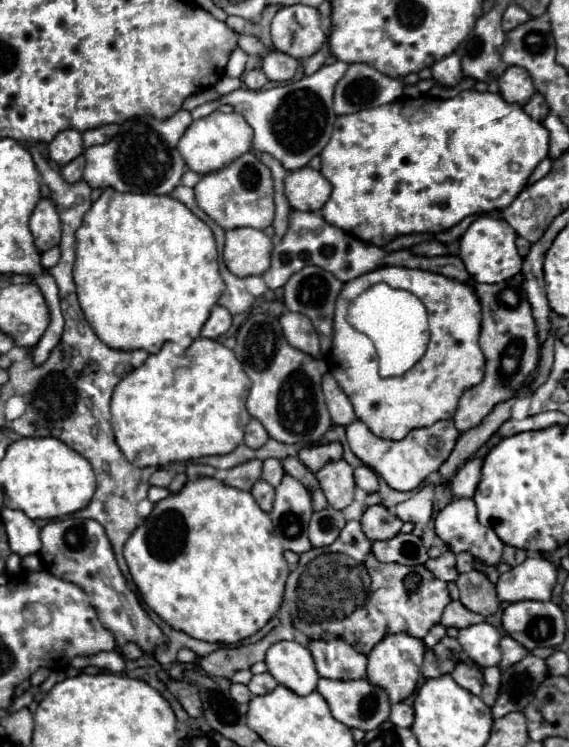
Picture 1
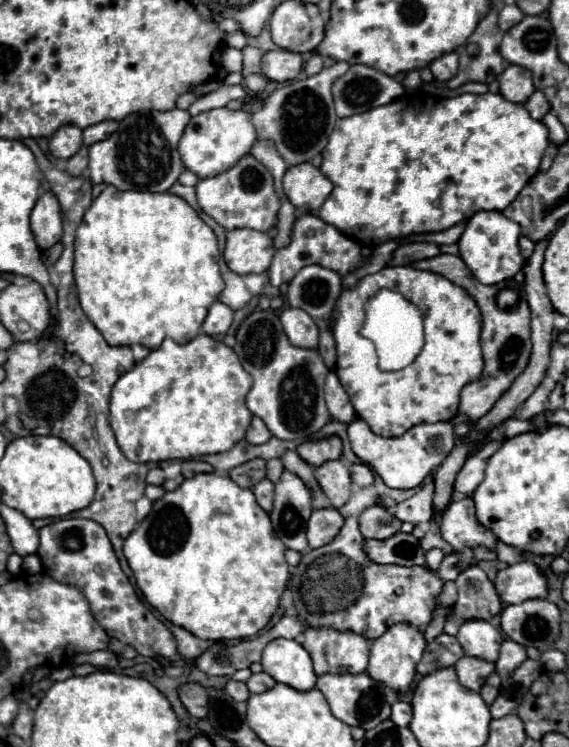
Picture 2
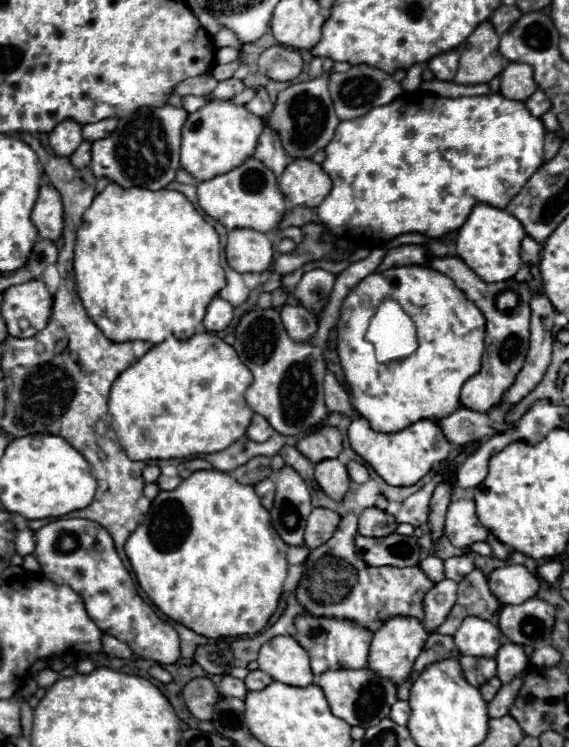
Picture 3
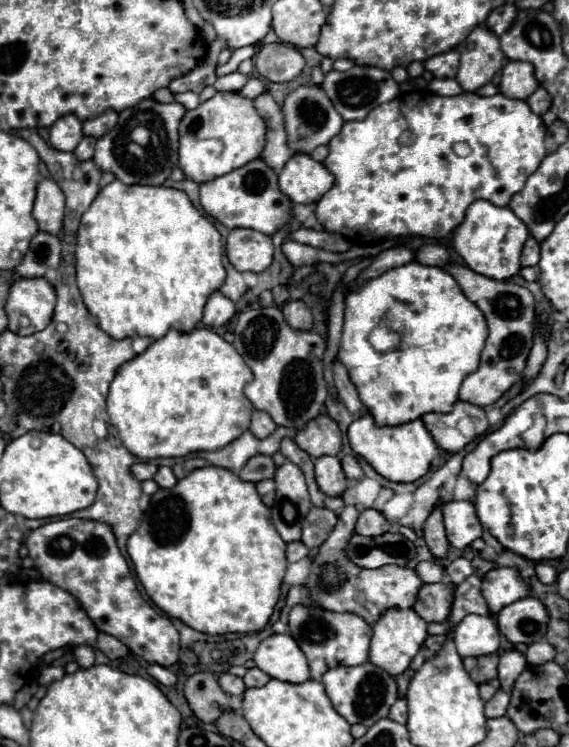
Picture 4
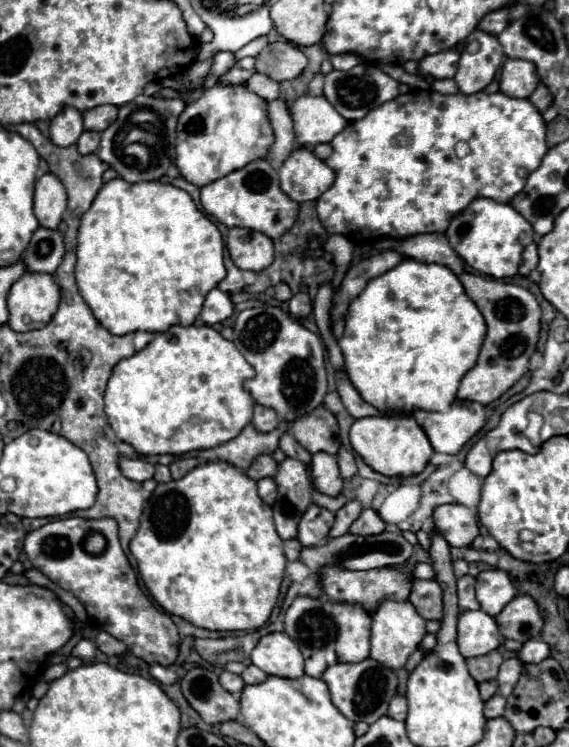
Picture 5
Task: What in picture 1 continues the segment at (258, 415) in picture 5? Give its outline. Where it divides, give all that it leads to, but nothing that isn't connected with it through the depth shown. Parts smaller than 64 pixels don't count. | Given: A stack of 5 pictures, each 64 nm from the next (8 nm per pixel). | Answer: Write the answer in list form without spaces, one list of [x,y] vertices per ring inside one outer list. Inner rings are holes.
[[[250,420],[250,424],[246,426],[246,436],[244,436],[244,444],[252,450],[264,446],[268,440],[268,432],[264,430],[264,426],[256,420]]]

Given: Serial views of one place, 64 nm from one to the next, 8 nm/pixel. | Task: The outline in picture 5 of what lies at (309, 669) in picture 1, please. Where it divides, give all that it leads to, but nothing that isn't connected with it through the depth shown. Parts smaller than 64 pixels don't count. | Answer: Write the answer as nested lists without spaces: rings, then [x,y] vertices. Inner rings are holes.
[[[272,632],[260,638],[250,660],[270,676],[302,678],[306,674],[304,656],[296,646],[296,642],[288,638],[286,632]]]

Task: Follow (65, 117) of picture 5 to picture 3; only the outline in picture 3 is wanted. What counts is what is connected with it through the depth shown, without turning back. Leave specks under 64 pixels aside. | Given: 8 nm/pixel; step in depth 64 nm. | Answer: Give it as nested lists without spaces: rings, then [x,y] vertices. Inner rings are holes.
[[[64,120],[50,132],[50,148],[56,156],[68,158],[82,144],[82,140],[82,126],[74,120]]]

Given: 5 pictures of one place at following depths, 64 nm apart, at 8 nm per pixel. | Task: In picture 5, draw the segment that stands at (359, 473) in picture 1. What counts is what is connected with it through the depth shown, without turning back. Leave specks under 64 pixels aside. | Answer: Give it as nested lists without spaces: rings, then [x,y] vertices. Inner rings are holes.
[[[340,448],[340,452],[338,452],[338,466],[340,466],[340,474],[348,480],[348,478],[354,478],[356,474],[358,474],[358,468],[356,468],[356,462],[354,462],[354,454],[352,452],[348,452],[348,450],[344,450],[344,448]]]

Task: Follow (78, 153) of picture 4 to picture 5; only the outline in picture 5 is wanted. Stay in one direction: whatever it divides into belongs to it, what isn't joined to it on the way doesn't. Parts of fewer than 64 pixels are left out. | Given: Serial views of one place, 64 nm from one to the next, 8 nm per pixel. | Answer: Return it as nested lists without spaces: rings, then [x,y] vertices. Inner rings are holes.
[[[82,132],[82,136],[78,138],[78,152],[88,156],[88,154],[94,154],[96,152],[96,146],[100,142],[100,134],[96,132]]]

